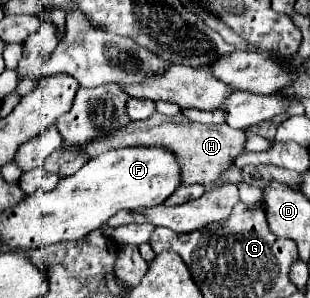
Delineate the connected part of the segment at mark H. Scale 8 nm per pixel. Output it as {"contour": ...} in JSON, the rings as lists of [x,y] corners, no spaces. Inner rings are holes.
{"contour":[[[154,113],[152,117],[144,121],[134,121],[126,131],[120,131],[112,139],[104,139],[98,143],[90,143],[90,147],[68,147],[68,151],[82,151],[88,153],[90,157],[96,157],[108,149],[118,149],[118,147],[128,147],[128,145],[164,145],[174,151],[180,167],[182,167],[182,181],[184,185],[200,183],[204,187],[212,187],[218,181],[222,181],[224,171],[228,171],[234,161],[244,155],[246,147],[246,133],[228,127],[226,123],[222,125],[200,125],[188,121],[184,115],[176,117],[166,117],[160,113]]]}

